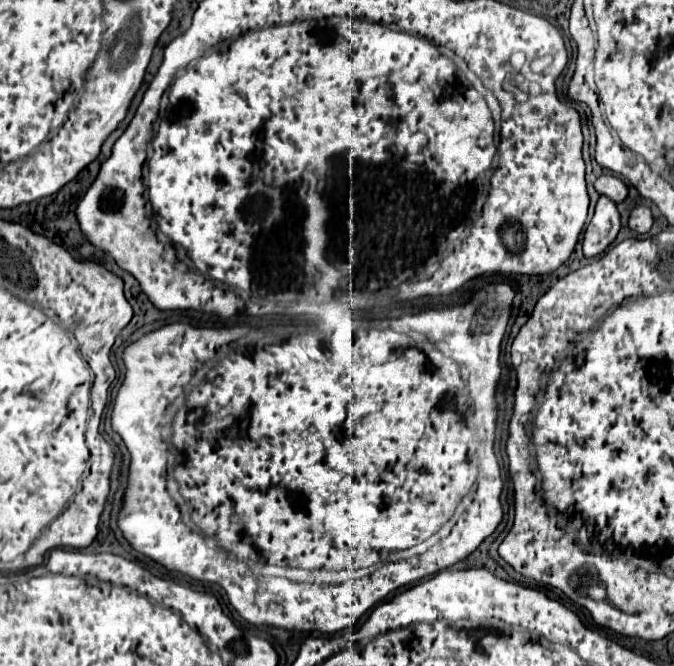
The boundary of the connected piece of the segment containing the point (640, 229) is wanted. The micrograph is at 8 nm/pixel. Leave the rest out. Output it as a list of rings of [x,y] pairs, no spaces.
[[[643,205],[635,207],[629,215],[629,227],[635,231],[635,233],[647,233],[653,225],[653,217],[651,217],[651,211]]]

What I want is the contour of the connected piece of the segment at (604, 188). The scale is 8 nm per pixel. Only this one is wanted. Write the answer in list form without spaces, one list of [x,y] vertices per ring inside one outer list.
[[[601,175],[601,177],[595,181],[595,189],[597,189],[601,195],[611,197],[615,203],[625,201],[627,195],[629,195],[627,185],[623,183],[623,179],[613,177],[613,175]]]

